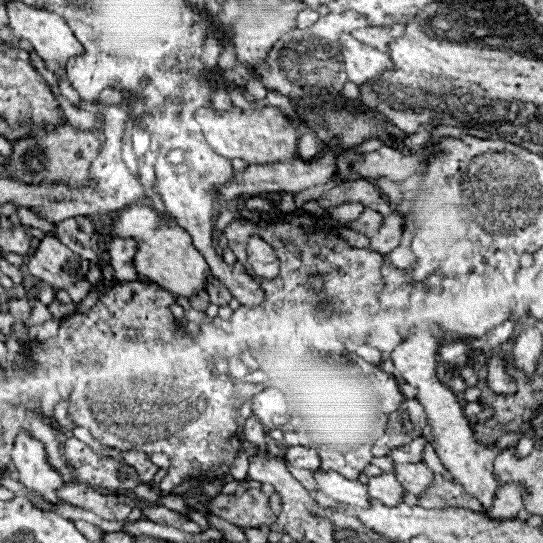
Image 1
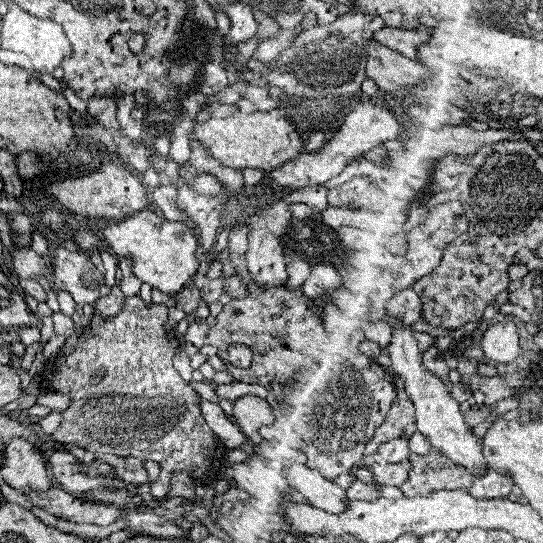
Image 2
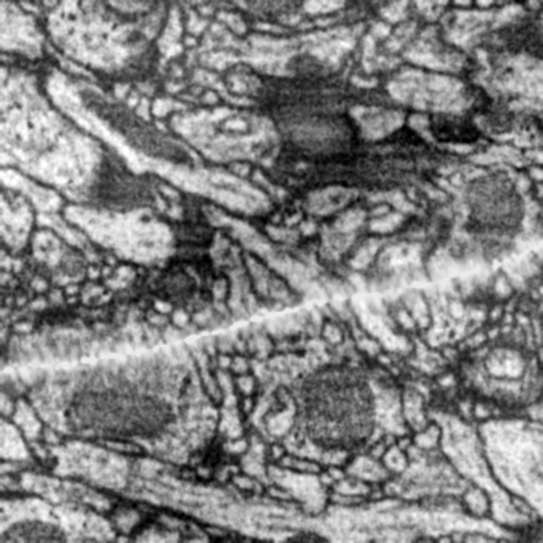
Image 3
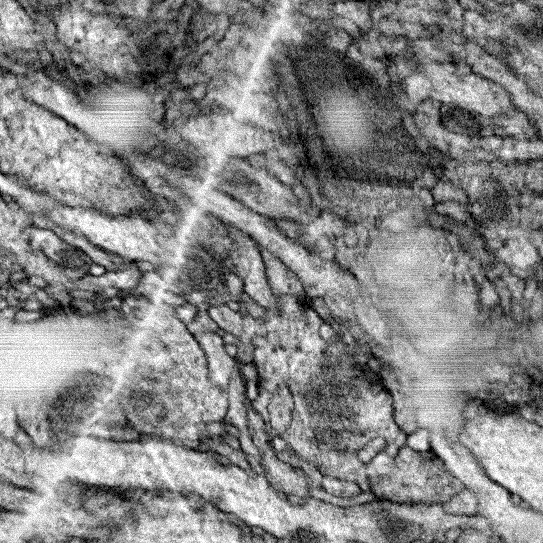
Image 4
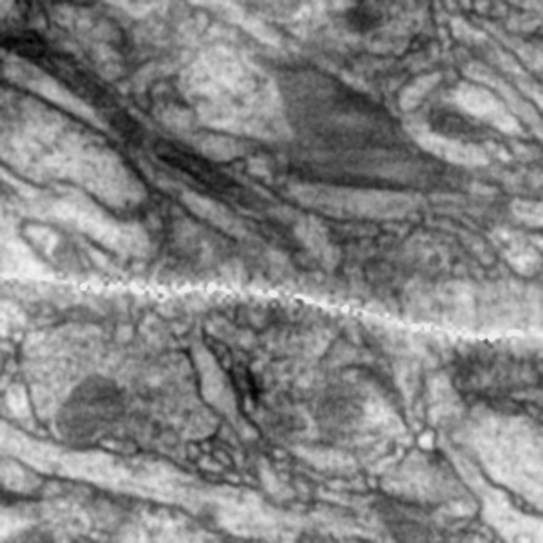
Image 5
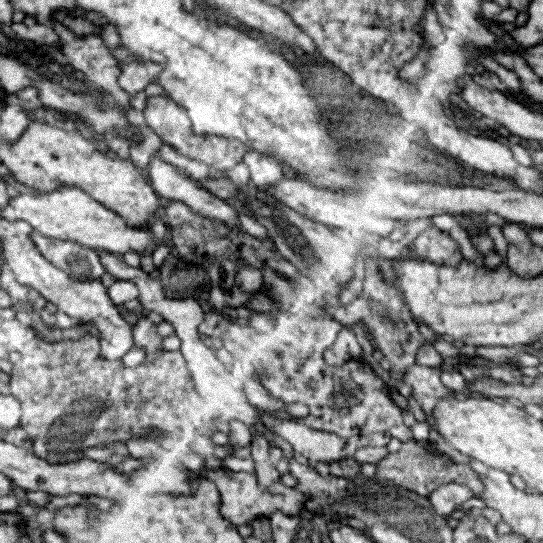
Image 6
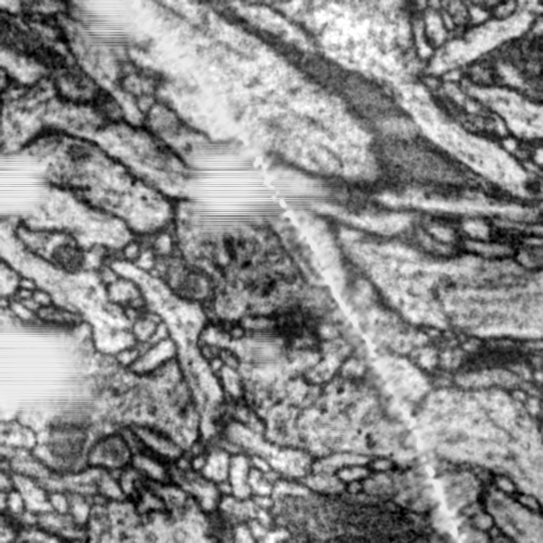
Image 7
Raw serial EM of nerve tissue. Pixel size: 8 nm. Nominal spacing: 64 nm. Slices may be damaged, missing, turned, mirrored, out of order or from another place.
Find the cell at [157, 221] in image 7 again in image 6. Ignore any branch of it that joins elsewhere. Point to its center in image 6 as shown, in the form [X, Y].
[47, 157]

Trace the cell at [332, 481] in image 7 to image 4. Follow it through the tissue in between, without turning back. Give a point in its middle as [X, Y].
[330, 485]

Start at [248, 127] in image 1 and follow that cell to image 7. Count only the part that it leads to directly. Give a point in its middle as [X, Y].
[194, 150]

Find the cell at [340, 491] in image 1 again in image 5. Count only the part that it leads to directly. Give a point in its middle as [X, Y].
[282, 493]

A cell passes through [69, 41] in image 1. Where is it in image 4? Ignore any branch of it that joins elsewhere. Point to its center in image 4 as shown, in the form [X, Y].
[15, 32]

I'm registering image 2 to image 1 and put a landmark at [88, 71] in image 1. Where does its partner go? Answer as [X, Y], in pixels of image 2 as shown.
[88, 81]

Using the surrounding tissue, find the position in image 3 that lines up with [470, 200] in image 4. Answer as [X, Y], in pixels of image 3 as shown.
[469, 205]

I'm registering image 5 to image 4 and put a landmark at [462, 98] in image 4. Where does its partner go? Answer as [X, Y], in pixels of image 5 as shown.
[452, 104]

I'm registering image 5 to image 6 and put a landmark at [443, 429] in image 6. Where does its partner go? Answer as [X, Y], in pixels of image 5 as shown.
[449, 438]

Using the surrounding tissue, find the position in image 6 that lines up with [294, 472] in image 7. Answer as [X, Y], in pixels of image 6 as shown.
[311, 451]

